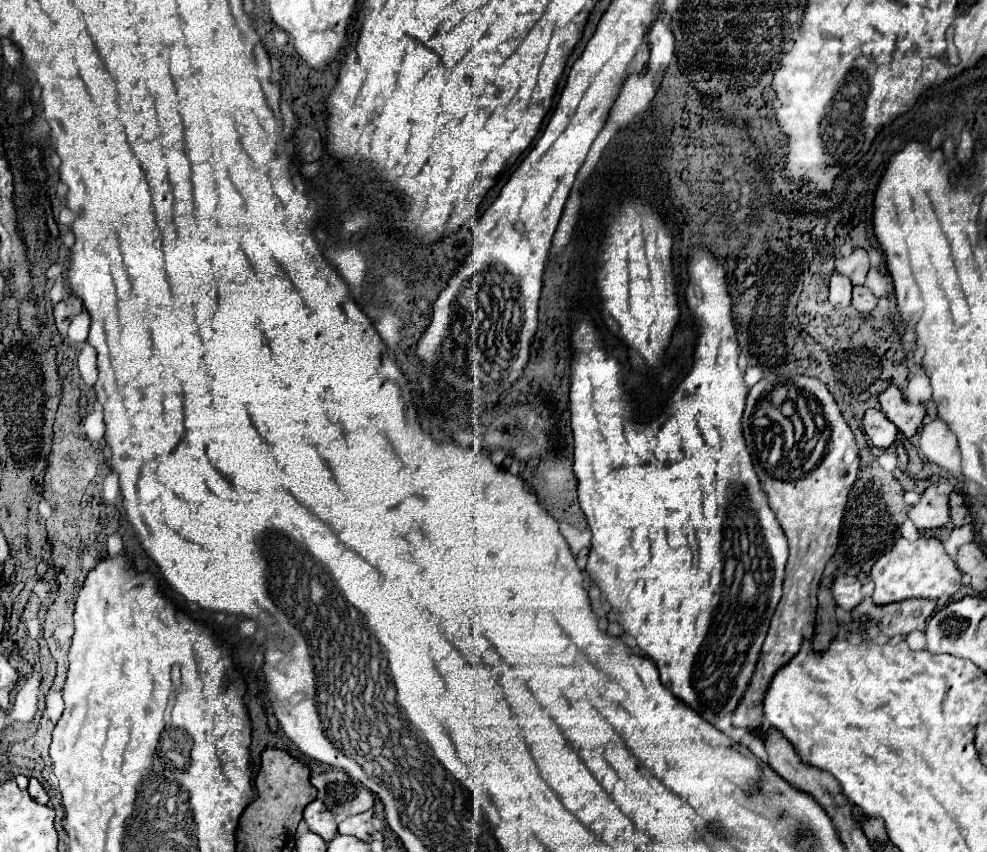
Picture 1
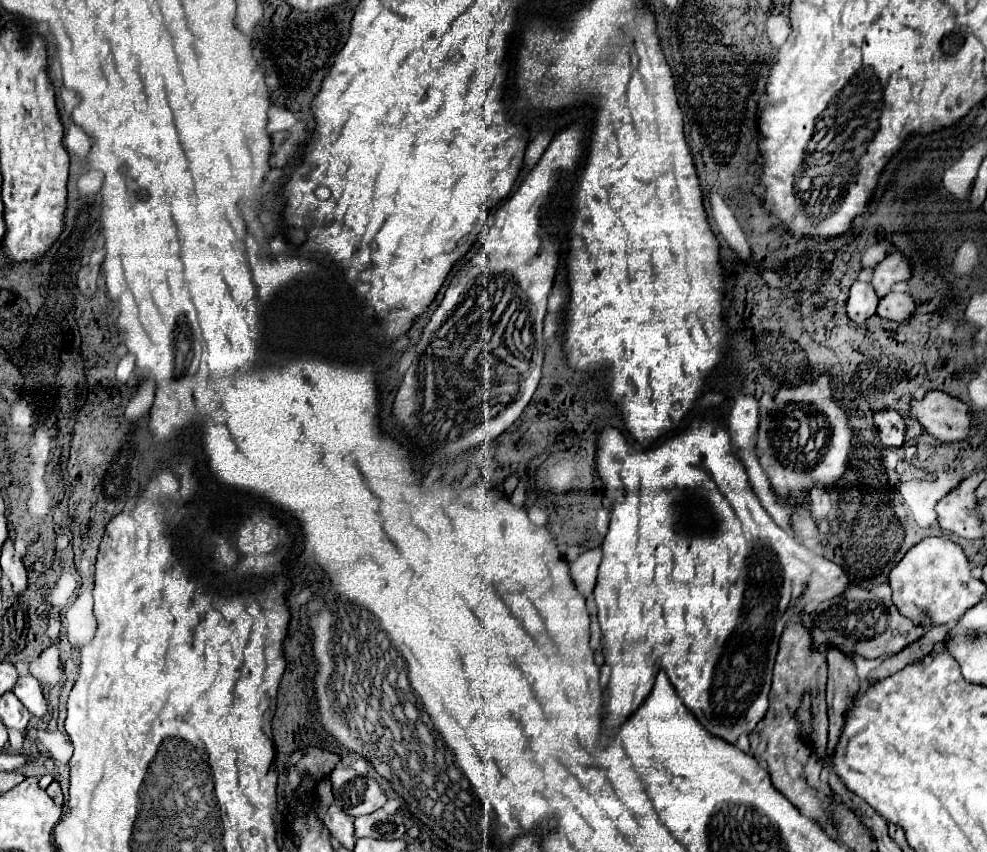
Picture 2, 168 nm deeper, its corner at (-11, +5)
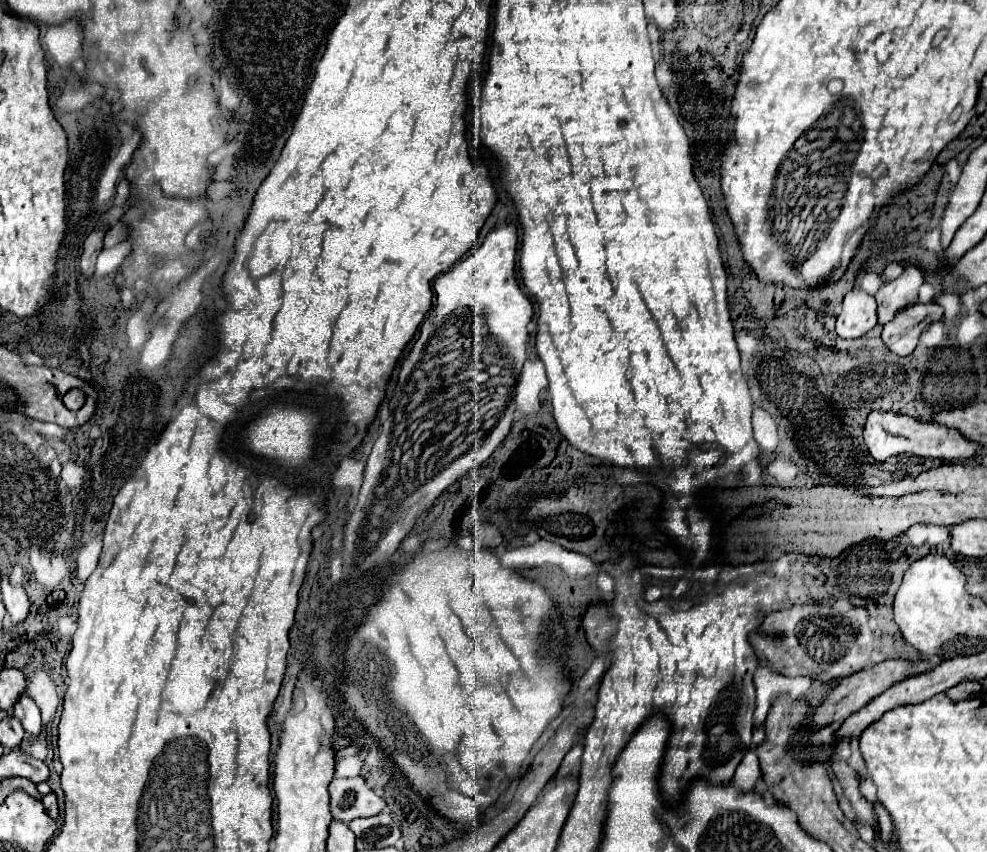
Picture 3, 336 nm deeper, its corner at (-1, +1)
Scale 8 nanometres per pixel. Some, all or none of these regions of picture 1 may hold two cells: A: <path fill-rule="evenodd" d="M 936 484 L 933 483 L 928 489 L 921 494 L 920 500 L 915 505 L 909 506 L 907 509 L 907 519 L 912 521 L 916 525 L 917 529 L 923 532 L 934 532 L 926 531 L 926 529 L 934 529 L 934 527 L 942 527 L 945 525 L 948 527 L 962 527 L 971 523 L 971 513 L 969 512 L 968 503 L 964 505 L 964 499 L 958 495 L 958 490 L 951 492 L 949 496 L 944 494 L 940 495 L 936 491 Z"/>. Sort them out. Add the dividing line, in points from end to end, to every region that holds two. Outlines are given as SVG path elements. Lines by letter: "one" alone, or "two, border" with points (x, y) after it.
A: two, border (949, 496), (948, 510), (949, 524)

